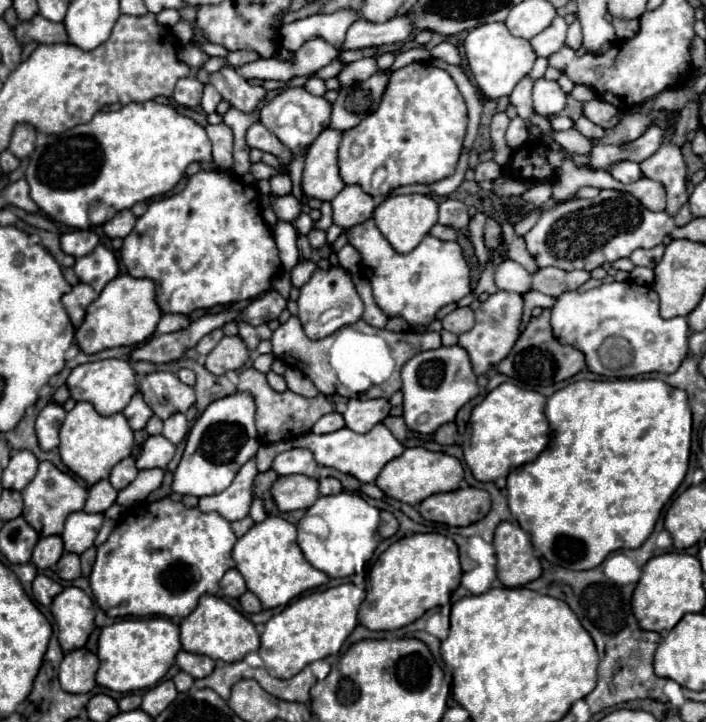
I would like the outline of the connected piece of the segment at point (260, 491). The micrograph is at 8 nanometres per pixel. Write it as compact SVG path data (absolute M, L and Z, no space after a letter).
M267 470L267 472L259 474L259 476L255 478L255 484L253 484L253 492L255 492L259 498L263 498L267 512L277 512L275 502L273 502L271 492L269 492L269 488L271 488L271 484L273 484L275 480L277 480L277 474L275 474L273 470Z

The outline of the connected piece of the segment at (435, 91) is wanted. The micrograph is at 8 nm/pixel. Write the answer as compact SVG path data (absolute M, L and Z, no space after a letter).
M413 62L395 70L385 86L385 94L375 112L371 112L357 128L345 130L339 144L339 174L345 184L361 186L373 198L385 198L391 190L407 184L431 184L455 174L467 130L465 100L447 70L429 62Z

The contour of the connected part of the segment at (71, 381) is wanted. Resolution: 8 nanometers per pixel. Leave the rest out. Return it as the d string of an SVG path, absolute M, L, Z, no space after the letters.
M113 358L113 360L81 364L73 368L67 378L67 388L75 402L89 402L101 416L113 416L121 412L137 392L137 378L127 360Z

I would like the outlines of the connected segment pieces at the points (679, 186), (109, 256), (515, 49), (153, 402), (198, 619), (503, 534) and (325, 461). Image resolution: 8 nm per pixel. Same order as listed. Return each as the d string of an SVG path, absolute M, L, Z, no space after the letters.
M669 112L663 128L663 142L659 150L641 162L641 172L647 178L661 182L667 190L667 214L675 216L677 210L687 202L687 180L685 180L685 162L677 144L673 144L675 134L675 112Z
M97 246L91 254L75 260L75 274L81 282L93 286L95 292L101 292L107 282L111 282L119 274L117 258L105 246Z
M505 22L481 24L481 26L473 28L467 34L463 46L465 46L465 54L467 54L467 60L469 60L469 66L473 70L477 86L493 100L497 100L501 96L509 96L513 92L515 84L531 72L531 68L537 60L537 54L533 52L531 42L525 38L513 36L505 28Z
M163 370L143 376L139 382L139 392L143 394L153 414L161 420L167 420L175 412L187 412L195 402L193 388L177 380L177 374Z
M205 594L201 596L197 608L181 622L181 646L187 652L205 654L213 660L237 662L243 660L245 654L255 652L259 648L259 634L255 626L223 598Z
M501 522L495 530L497 576L503 586L525 586L541 576L541 562L533 554L529 534L515 522Z
M377 424L367 434L357 434L349 428L341 428L337 432L329 432L329 434L321 434L321 436L305 434L305 436L295 438L293 446L311 450L313 456L315 456L315 462L319 466L329 466L329 468L335 468L343 474L351 474L359 482L375 482L375 478L379 476L383 466L387 462L391 462L393 458L401 456L401 452L405 450L403 444L383 424Z

